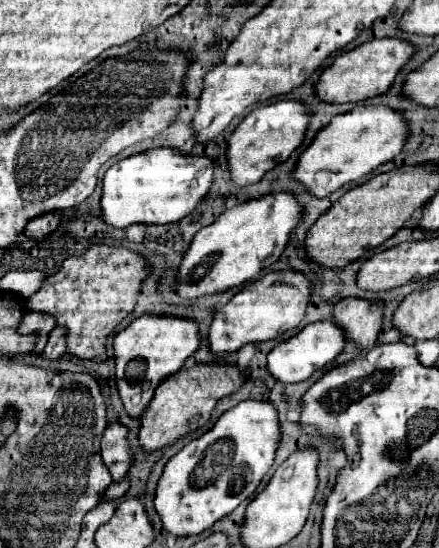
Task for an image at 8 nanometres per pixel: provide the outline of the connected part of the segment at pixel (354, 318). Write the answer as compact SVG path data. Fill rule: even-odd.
M347 297L335 303L333 321L345 331L349 343L355 343L359 351L369 351L381 331L383 309L365 299Z

